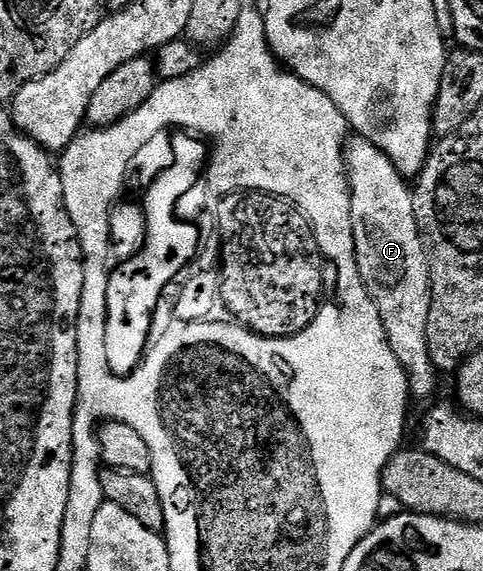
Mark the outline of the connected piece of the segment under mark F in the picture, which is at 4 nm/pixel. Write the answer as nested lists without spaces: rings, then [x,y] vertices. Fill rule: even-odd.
[[[360,137],[350,138],[346,142],[343,148],[343,170],[348,175],[349,183],[353,234],[351,259],[357,262],[356,278],[373,302],[391,353],[395,355],[399,365],[403,365],[405,374],[413,381],[429,379],[435,375],[433,362],[429,359],[426,333],[429,316],[429,263],[425,259],[425,246],[421,243],[421,234],[415,221],[410,184],[405,184],[406,176],[397,170],[397,166],[375,144]]]

